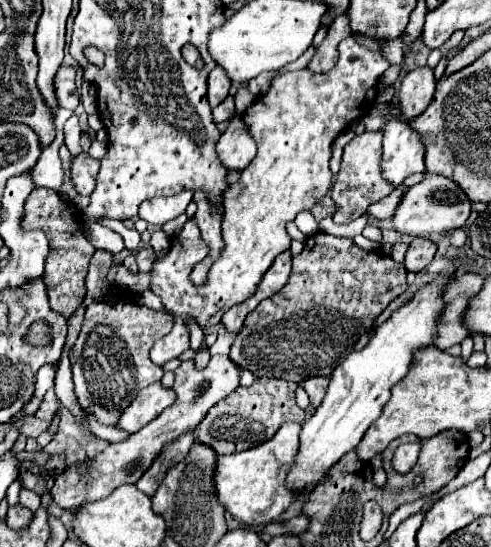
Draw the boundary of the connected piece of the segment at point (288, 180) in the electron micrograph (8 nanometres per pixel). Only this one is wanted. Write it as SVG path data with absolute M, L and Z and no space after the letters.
M354 38L342 40L338 52L338 64L326 74L314 74L308 68L276 74L268 92L262 94L242 116L258 144L258 154L248 168L244 168L240 180L232 184L228 196L224 196L226 208L222 218L222 236L226 246L220 260L212 266L204 286L194 286L188 278L192 268L200 262L200 230L192 220L188 220L180 234L172 238L168 256L154 264L150 290L160 296L164 308L174 314L172 332L152 346L150 354L154 364L164 366L190 348L184 324L188 316L194 316L200 326L216 324L230 306L252 296L274 258L290 250L292 238L286 232L286 224L302 210L312 210L312 206L330 190L330 146L342 130L368 114L370 104L376 98L376 84L390 66L382 54L370 52L356 44Z

